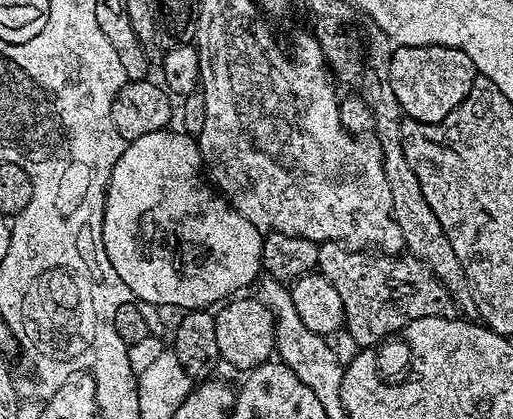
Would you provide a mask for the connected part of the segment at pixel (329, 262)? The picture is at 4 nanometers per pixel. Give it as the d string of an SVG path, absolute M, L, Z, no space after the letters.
M323 242L318 247L318 268L317 273L324 275L328 280L328 284L332 284L332 288L336 288L336 293L340 295L340 304L344 304L344 330L350 333L350 338L362 348L374 348L385 340L389 334L405 331L406 325L412 320L420 320L424 316L440 316L441 318L457 318L460 314L459 303L455 302L454 297L448 292L448 288L444 288L442 281L429 270L426 263L420 261L419 258L411 258L409 256L387 256L377 252L367 252L364 250L351 250L349 246L342 245L341 242Z

